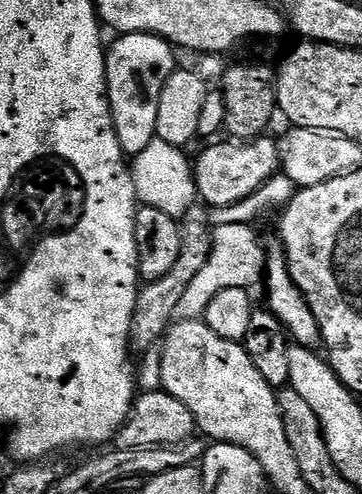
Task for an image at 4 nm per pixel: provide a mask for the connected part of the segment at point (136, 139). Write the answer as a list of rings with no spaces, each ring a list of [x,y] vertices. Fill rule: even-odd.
[[[123,33],[117,40],[114,46],[106,49],[106,98],[110,100],[110,114],[122,152],[133,155],[144,151],[144,147],[148,147],[148,143],[152,143],[158,136],[156,111],[160,111],[160,91],[164,91],[164,83],[168,83],[168,79],[176,71],[176,49],[165,37],[157,37],[151,33]]]

